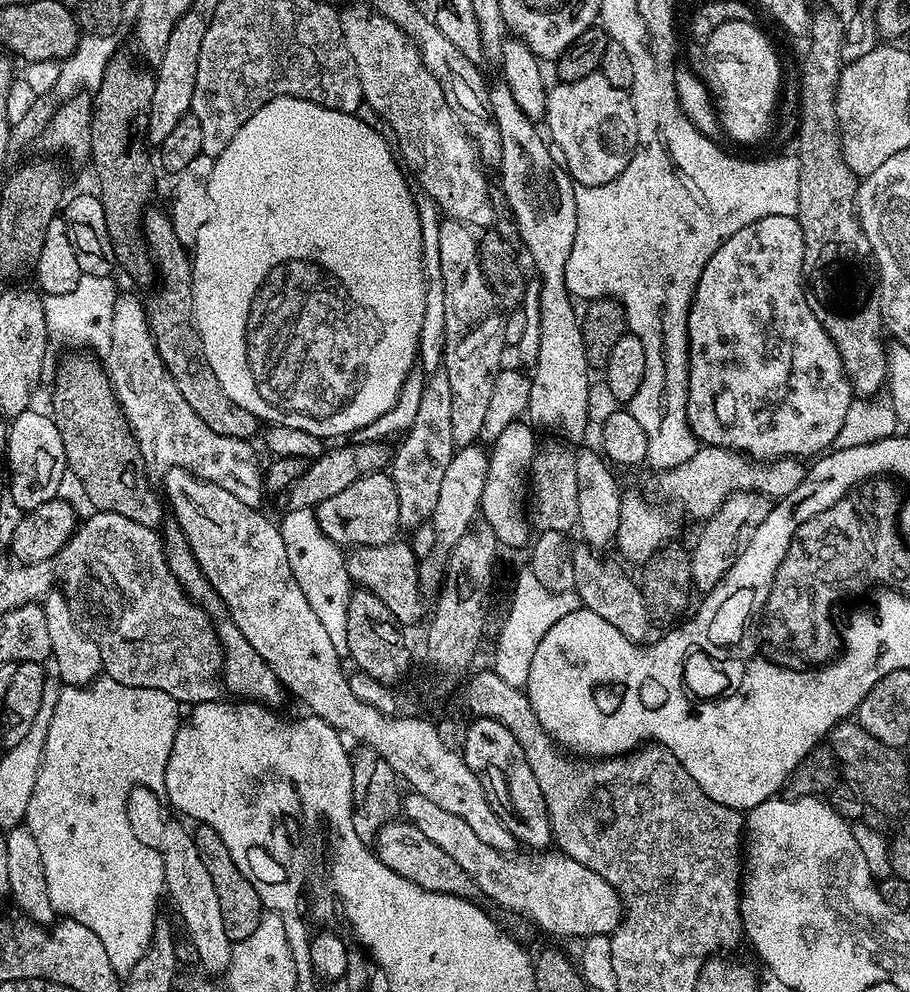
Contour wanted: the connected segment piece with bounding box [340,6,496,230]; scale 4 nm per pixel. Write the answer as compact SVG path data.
M363 6L343 9L340 29L362 82L364 104L372 107L388 123L387 131L400 139L398 152L411 179L418 188L420 183L421 190L428 195L425 197L445 217L476 230L491 229L496 223L496 210L494 196L488 193L488 180L484 177L486 169L472 140L450 110L438 78L426 70L410 38L398 26Z

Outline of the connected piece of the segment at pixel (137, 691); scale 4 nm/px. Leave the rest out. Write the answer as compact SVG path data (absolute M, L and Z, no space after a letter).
M105 675L93 680L91 684L84 685L83 688L61 687L58 694L58 706L54 706L54 718L50 718L50 730L46 730L44 761L38 770L38 782L34 782L34 794L30 796L26 825L33 832L34 839L38 842L39 853L42 854L42 865L46 874L46 885L50 892L53 910L56 914L63 914L74 922L82 922L82 926L90 926L90 930L94 930L94 934L98 934L98 942L102 942L102 946L106 950L106 958L110 958L110 966L114 966L114 970L118 974L129 972L134 966L134 962L138 962L138 958L142 958L146 954L152 941L152 932L156 929L158 919L156 907L159 906L160 896L162 900L162 893L165 891L162 858L153 848L138 842L128 817L128 796L137 786L152 786L155 780L156 783L163 781L170 747L166 738L175 736L176 731L180 729L182 712L179 710L181 711L178 707L178 701L170 698L170 694L166 694L162 690L122 686L122 682L114 682L114 678Z

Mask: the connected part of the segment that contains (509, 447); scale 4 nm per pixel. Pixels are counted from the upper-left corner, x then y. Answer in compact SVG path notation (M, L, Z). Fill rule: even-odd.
M517 420L506 426L506 429L500 433L500 437L490 446L486 485L482 494L480 510L483 521L491 526L491 529L494 530L497 543L503 547L504 545L510 548L527 547L532 536L532 533L530 534L532 526L530 520L526 518L528 512L526 499L528 496L528 477L531 473L533 458L536 456L536 449L538 447L538 439L536 440L533 433L535 431L529 423Z

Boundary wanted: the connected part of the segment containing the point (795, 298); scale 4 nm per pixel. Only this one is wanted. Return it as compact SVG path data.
M767 216L758 218L758 222L750 222L750 226L742 226L742 230L726 238L726 242L722 242L722 246L714 250L710 262L706 262L702 278L698 278L696 283L696 292L692 296L692 305L688 311L688 423L692 425L697 441L713 448L731 448L732 451L756 462L805 458L804 456L812 455L815 457L833 447L853 399L852 383L842 366L838 346L830 338L830 334L822 330L822 322L814 318L814 310L810 310L806 302L802 226L795 216Z

